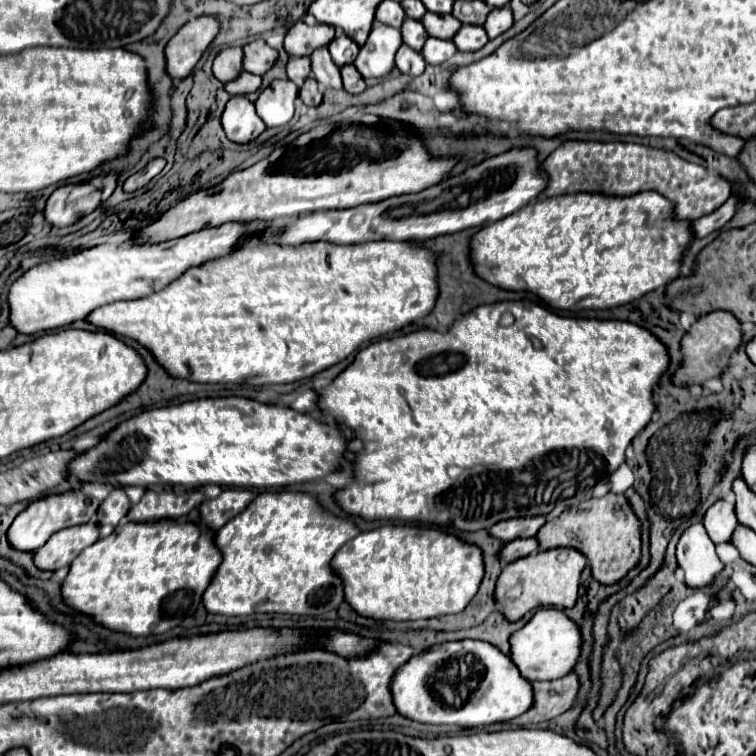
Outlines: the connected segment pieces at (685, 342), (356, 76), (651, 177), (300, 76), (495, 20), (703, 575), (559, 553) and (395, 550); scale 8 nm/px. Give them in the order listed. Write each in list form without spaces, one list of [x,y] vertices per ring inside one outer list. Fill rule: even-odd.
[[[712,311],[712,313],[706,313],[704,317],[698,317],[680,341],[682,365],[672,375],[672,383],[678,387],[690,387],[690,385],[702,385],[704,381],[718,377],[728,365],[728,353],[736,351],[740,343],[742,343],[740,323],[736,317],[732,317],[732,313]]]
[[[346,65],[340,67],[340,75],[342,75],[342,87],[348,93],[362,93],[366,89],[366,83],[362,79],[362,75],[356,71],[354,65]]]
[[[566,141],[552,155],[548,155],[540,169],[548,175],[548,185],[540,193],[542,197],[568,195],[568,193],[604,193],[630,197],[642,191],[656,191],[664,195],[674,207],[674,219],[694,221],[724,205],[730,197],[730,185],[726,179],[716,177],[712,171],[694,163],[682,161],[674,153],[652,149],[636,143],[586,143]]]
[[[290,57],[286,63],[286,75],[300,87],[310,75],[310,57]]]
[[[504,5],[504,7],[498,7],[498,9],[490,11],[490,15],[488,15],[486,23],[484,23],[484,29],[486,29],[488,37],[494,39],[494,37],[502,35],[506,29],[510,29],[512,23],[514,23],[512,11],[510,11],[508,5]]]
[[[694,523],[682,533],[676,545],[676,559],[686,573],[688,587],[710,585],[714,575],[718,575],[724,567],[702,523]]]
[[[550,549],[550,551],[538,551],[536,555],[522,557],[514,563],[508,563],[494,589],[494,599],[496,603],[504,603],[502,613],[508,621],[518,621],[522,619],[528,611],[540,609],[540,607],[554,607],[554,609],[570,609],[576,603],[578,597],[578,585],[580,585],[580,573],[586,567],[586,559],[582,553],[574,549]],[[514,585],[522,587],[522,593],[516,601],[506,599],[506,591]]]
[[[384,525],[368,533],[360,533],[336,551],[330,565],[334,573],[342,579],[346,603],[358,615],[378,621],[418,621],[460,613],[476,595],[478,585],[484,577],[484,563],[478,547],[470,547],[454,535],[448,535],[438,529],[410,525]]]

